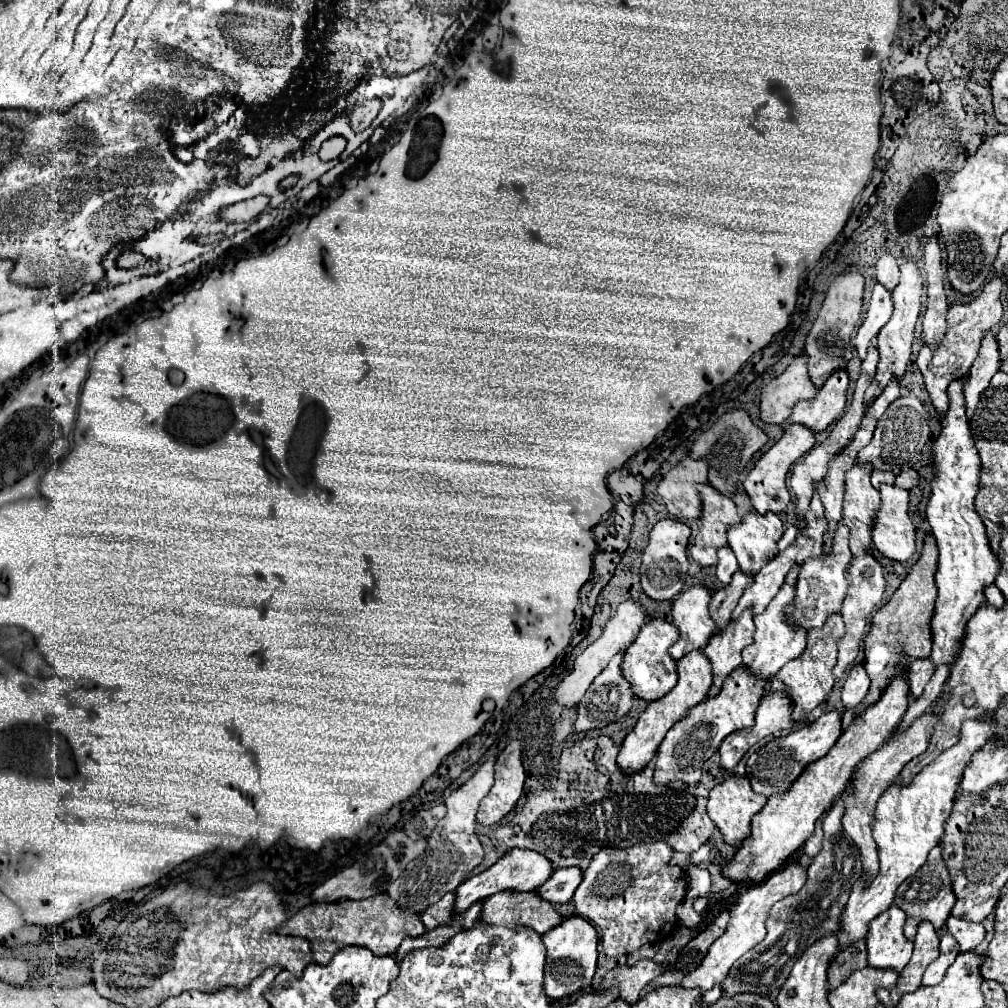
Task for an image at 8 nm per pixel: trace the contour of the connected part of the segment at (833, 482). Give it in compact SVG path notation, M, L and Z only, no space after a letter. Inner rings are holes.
M892 381L884 391L882 391L882 395L880 397L876 397L876 401L870 405L870 409L868 409L868 415L864 417L864 421L862 421L862 425L860 425L860 429L858 429L858 433L854 435L854 439L846 445L846 449L842 451L842 453L838 453L832 461L830 461L830 467L828 467L828 473L826 473L826 477L818 483L818 487L816 487L816 491L818 491L818 495L820 495L820 501L822 501L822 505L824 505L824 517L826 517L826 521L828 521L828 531L826 531L826 535L824 535L824 553L828 551L828 549L832 549L832 537L834 537L834 531L836 531L836 525L842 521L842 497L844 497L844 475L846 475L846 471L848 469L852 469L852 465L856 463L856 453L862 449L862 447L866 447L868 445L868 441L872 439L872 433L874 433L874 429L876 429L876 423L878 423L878 419L882 417L882 413L888 409L888 405L892 403L892 401L896 401L900 397L900 385L898 385L898 381Z

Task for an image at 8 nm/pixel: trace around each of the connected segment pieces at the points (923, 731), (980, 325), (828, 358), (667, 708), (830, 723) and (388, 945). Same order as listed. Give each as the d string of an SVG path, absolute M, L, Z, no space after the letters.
M926 711L924 715L920 715L914 721L914 725L908 731L892 733L892 737L882 747L878 747L872 755L868 755L864 761L860 761L854 771L856 775L850 779L850 783L854 785L854 797L848 797L848 801L844 801L846 813L844 813L842 823L844 823L845 833L854 839L854 843L860 849L862 867L870 873L878 873L878 853L876 853L876 843L872 839L872 829L870 829L870 823L874 819L876 801L880 799L880 793L884 793L884 785L888 785L888 781L896 779L908 761L912 761L914 757L918 757L926 751L934 725L936 725L936 717L932 715L932 711Z
M996 277L992 279L984 291L970 303L966 305L952 305L948 309L948 315L946 315L946 321L948 321L948 329L946 329L946 337L944 341L938 345L938 349L932 353L930 347L922 347L916 363L924 375L924 383L926 383L926 389L932 397L932 405L936 407L938 415L944 417L946 411L948 411L948 395L946 395L946 389L948 385L954 381L954 379L960 379L960 377L966 377L968 375L968 369L970 365L974 363L974 359L978 357L978 351L980 351L980 343L984 339L984 335L994 329L1002 317L1002 303L1000 303L1000 293L1002 293L1002 281Z
M846 271L830 283L824 305L806 337L806 347L804 347L808 355L808 373L816 389L820 389L834 371L844 369L846 363L854 357L852 335L862 313L862 295L864 295L864 277L856 271Z
M698 649L698 651L690 651L688 655L684 655L678 661L678 683L676 683L676 687L670 693L666 693L662 699L648 703L646 711L636 721L634 729L626 735L626 739L620 747L620 753L618 753L620 769L624 773L638 773L640 769L644 769L652 761L652 757L656 755L656 751L660 747L660 741L664 739L668 729L676 721L684 719L686 713L708 695L710 685L712 685L712 673L710 673L710 663L706 661L704 653Z
M830 711L824 713L822 717L818 717L814 723L792 731L786 737L780 739L772 739L770 743L766 743L764 747L760 747L758 751L754 751L748 757L746 763L746 777L752 785L752 789L764 797L772 797L776 793L784 793L792 787L792 783L800 777L800 773L814 761L818 761L820 757L824 757L832 745L838 741L842 729L840 729L840 713L838 711Z
M374 895L362 901L338 901L338 903L310 903L308 907L302 907L296 915L286 919L282 927L276 929L278 935L292 935L292 937L304 937L310 941L312 959L318 965L326 965L336 951L348 945L358 945L370 949L376 957L394 955L402 939L406 937L420 937L426 933L420 915L400 911L394 901L386 895Z

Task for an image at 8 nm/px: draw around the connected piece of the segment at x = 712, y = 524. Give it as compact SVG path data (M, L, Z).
M708 483L698 485L702 495L700 529L692 541L690 557L704 569L716 565L716 551L728 545L726 531L740 521L736 505L730 497L720 495Z

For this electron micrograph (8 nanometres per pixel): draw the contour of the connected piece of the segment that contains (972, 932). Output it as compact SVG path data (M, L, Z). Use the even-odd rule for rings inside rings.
M952 915L948 917L944 931L956 939L960 951L974 951L984 941L984 925L982 923L970 923L970 921L952 917Z

